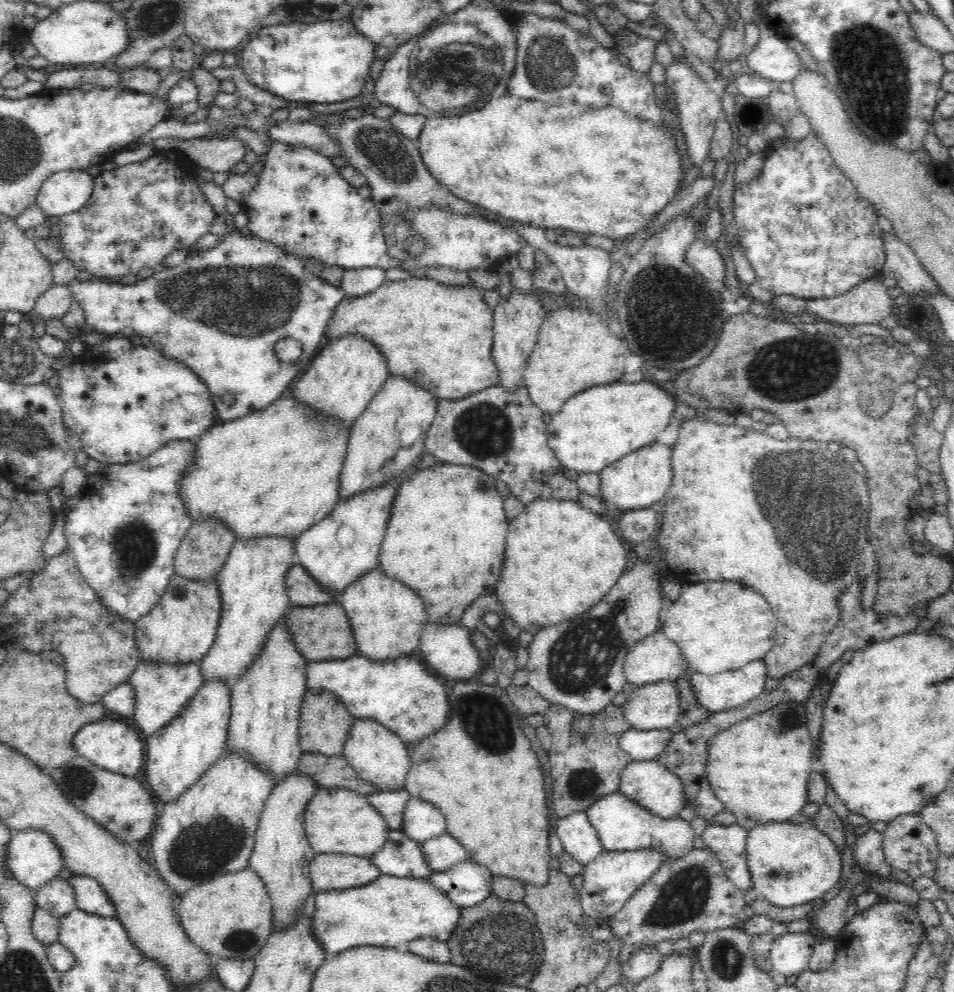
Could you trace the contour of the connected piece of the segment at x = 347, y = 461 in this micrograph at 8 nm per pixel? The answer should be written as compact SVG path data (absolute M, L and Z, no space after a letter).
M390 376L384 382L382 388L368 403L366 410L357 418L349 430L346 456L344 456L344 464L342 464L338 478L339 502L350 500L351 496L390 482L412 468L415 460L423 454L426 430L428 430L430 422L434 420L436 404L438 404L438 397L432 395L424 387L414 384L414 381L410 382L410 380L400 378L400 376Z

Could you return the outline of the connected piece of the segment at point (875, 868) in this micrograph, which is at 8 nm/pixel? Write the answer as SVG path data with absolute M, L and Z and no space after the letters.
M870 828L866 833L857 836L853 851L855 862L865 873L892 879L891 866L884 853L882 833Z

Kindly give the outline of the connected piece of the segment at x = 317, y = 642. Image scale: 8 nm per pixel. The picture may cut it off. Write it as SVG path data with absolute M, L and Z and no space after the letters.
M339 602L318 604L309 607L291 605L285 612L286 629L294 639L300 655L308 661L345 659L356 655L354 635L348 623L346 611Z

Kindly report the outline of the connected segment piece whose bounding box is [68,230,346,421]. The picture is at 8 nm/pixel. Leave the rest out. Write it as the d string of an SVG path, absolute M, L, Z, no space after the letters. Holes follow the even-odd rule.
M239 230L224 235L222 242L218 243L218 246L214 246L214 248L206 251L202 250L198 254L192 254L190 258L187 257L179 266L164 269L163 272L152 273L150 277L140 280L136 284L130 284L130 286L122 286L116 280L108 281L96 278L91 278L85 282L79 282L77 279L73 281L68 285L68 288L70 288L72 295L74 295L74 302L80 305L84 311L87 329L118 337L129 337L132 334L141 336L142 338L146 337L151 341L158 353L162 353L162 356L166 356L169 360L182 362L185 366L188 366L196 376L200 377L204 385L208 387L210 399L212 399L212 405L214 405L214 412L218 421L232 421L242 418L270 406L275 400L278 400L278 397L288 394L298 376L310 366L310 362L317 356L320 347L324 343L323 337L328 320L334 314L334 310L338 307L340 300L346 296L340 287L331 286L328 282L307 271L303 257L284 251L276 244L261 240L256 236L242 236ZM260 338L264 340L264 344L270 344L274 348L274 364L264 364L266 358L260 358L262 352L260 352L260 348L256 348L256 344L260 342ZM222 394L234 394L234 402L230 406L222 403L220 399Z

